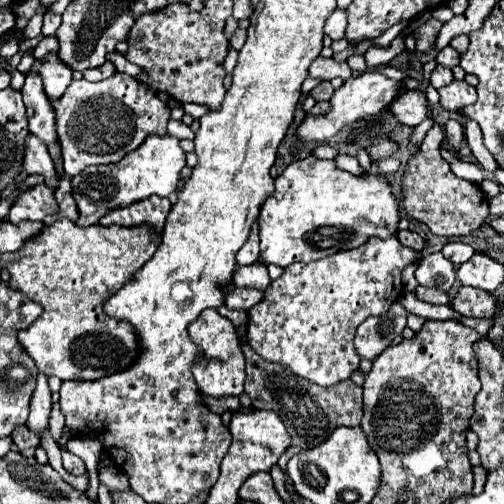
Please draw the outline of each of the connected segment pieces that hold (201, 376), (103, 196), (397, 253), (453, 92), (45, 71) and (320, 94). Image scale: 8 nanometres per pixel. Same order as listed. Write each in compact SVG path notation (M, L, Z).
M208 308L196 318L196 322L188 326L188 334L192 342L198 346L198 350L202 352L202 360L192 364L192 374L196 378L198 388L214 398L240 396L244 392L246 374L244 374L244 354L240 350L240 340L234 326L216 310Z
M150 134L138 148L136 152L124 156L124 160L116 162L116 164L106 164L106 166L88 166L84 172L76 174L72 178L72 194L74 194L74 200L78 204L78 210L80 210L80 218L74 222L76 226L92 226L92 224L98 224L98 220L108 214L110 210L114 208L124 208L124 206L130 206L134 204L138 198L148 198L152 194L156 196L170 196L176 188L178 188L178 182L180 182L180 170L186 166L186 154L184 150L180 148L180 140L170 136L170 134L164 134L164 136L158 136L158 134Z
M372 238L372 242L366 242L364 246L358 246L356 250L338 252L328 258L316 260L316 262L296 262L288 268L284 268L284 274L278 280L272 280L270 288L264 292L264 300L250 308L250 322L248 322L248 342L250 346L270 362L280 362L288 368L292 368L294 374L308 378L314 384L320 386L334 386L336 382L342 382L350 378L350 374L358 368L360 356L354 348L354 334L356 328L368 318L368 316L380 316L384 314L392 302L396 302L402 294L402 282L400 272L414 262L418 252L408 250L406 246L400 246L398 238L386 238L378 240Z
M458 80L450 82L448 86L440 88L438 94L440 94L440 106L444 110L450 110L450 112L460 110L460 108L476 102L476 90L470 84L466 84L464 80L462 82L458 82Z
M50 52L42 58L42 68L40 68L40 76L44 82L44 92L48 96L48 100L58 100L60 94L64 94L64 90L68 88L68 84L72 82L72 70L68 70L68 66L64 66L64 62L58 58L56 52Z
M320 82L320 84L312 90L310 96L316 98L316 100L330 100L330 98L332 98L332 84L330 84L330 82Z

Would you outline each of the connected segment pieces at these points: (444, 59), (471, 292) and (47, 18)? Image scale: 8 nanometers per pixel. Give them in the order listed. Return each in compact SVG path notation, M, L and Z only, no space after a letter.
M446 46L446 48L442 48L440 50L440 54L438 54L438 64L444 64L444 66L448 66L448 68L454 68L454 66L458 66L458 62L460 62L460 54L452 48L452 46Z
M460 286L450 302L450 308L466 318L492 318L496 310L500 310L500 302L480 288Z
M48 10L48 12L44 14L44 26L42 26L42 34L44 34L44 36L54 36L54 34L56 34L56 30L58 30L58 26L60 26L60 16Z

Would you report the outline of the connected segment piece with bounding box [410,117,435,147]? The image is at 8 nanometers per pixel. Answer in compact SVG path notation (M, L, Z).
M428 117L427 120L424 120L418 126L415 126L410 136L410 142L419 147L422 144L426 133L434 125L434 122L433 117Z

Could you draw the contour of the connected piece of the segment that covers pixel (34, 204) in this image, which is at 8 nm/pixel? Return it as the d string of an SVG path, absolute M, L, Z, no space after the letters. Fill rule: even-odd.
M36 184L16 196L16 200L8 212L8 220L10 222L44 220L50 214L56 214L54 190L48 188L46 184Z

